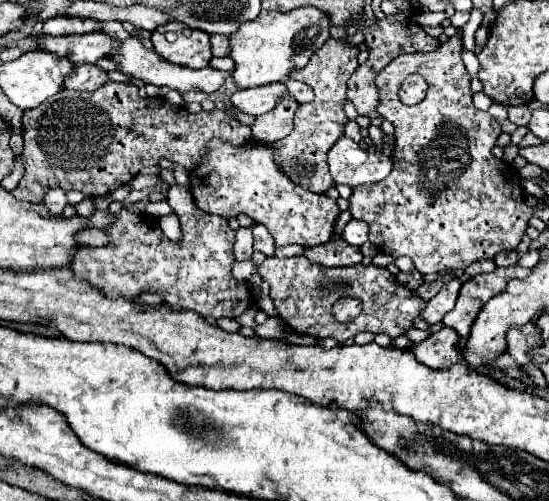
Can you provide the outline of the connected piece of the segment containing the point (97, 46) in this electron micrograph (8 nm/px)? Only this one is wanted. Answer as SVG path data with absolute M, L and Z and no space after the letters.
M102 31L88 35L62 35L62 37L38 35L36 41L40 51L48 51L52 55L64 57L72 65L96 63L96 59L116 51L116 39L104 35Z

